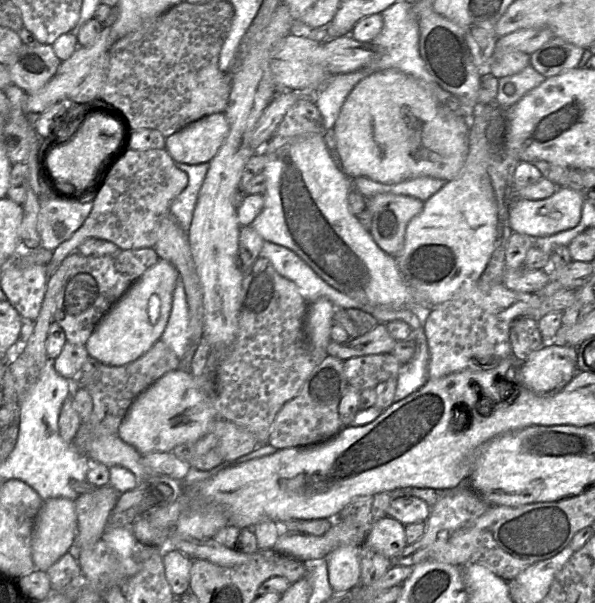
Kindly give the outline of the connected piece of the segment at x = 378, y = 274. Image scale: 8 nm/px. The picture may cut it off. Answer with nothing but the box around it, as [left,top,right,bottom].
[251,134,431,315]

